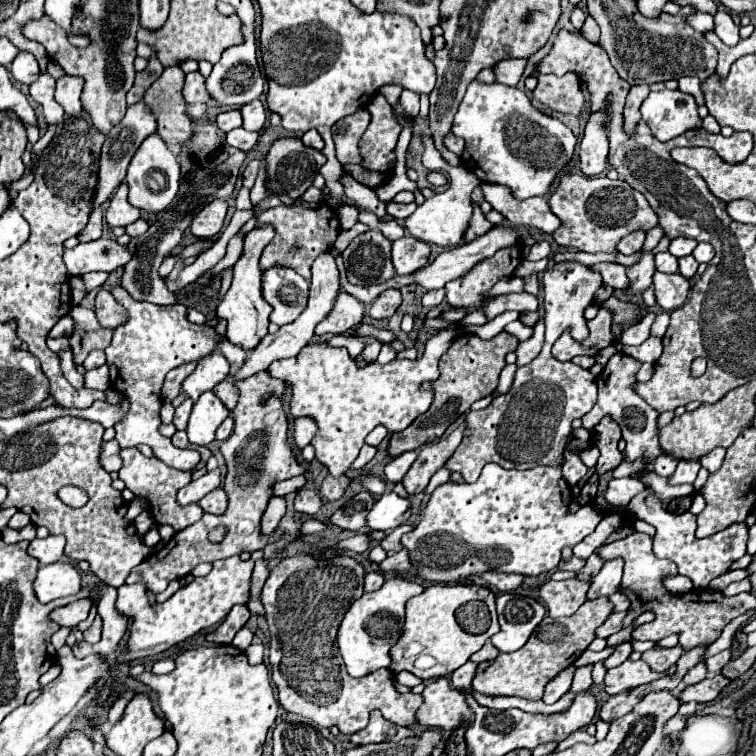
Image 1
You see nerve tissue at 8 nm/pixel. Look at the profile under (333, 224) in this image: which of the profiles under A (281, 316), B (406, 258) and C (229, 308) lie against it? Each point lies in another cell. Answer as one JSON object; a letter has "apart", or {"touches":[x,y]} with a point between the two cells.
{"A":{"touches":[288,267]},"B":"apart","C":{"touches":[267,243]}}

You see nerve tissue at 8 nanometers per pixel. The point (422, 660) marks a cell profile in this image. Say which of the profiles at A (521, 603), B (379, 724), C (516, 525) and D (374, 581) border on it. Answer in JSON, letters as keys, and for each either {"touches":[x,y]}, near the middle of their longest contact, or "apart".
{"A":{"touches":[497,616]},"B":"apart","C":{"touches":[450,583]},"D":"apart"}

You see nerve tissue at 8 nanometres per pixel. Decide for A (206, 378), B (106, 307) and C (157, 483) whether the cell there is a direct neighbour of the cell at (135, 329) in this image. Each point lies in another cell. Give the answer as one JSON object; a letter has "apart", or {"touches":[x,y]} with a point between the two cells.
{"A":{"touches":[206,356]},"B":{"touches":[121,306]},"C":{"touches":[170,465]}}

